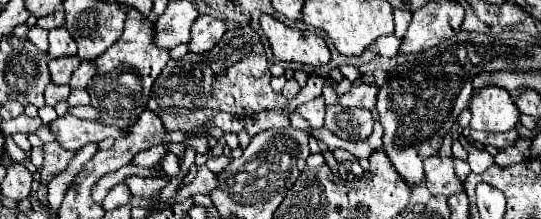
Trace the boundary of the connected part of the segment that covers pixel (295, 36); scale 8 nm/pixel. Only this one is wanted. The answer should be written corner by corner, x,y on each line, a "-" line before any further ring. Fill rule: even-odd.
261,16
261,28
271,44
271,52
281,62
299,62
321,68
331,60
329,48
319,34
289,28
273,16

